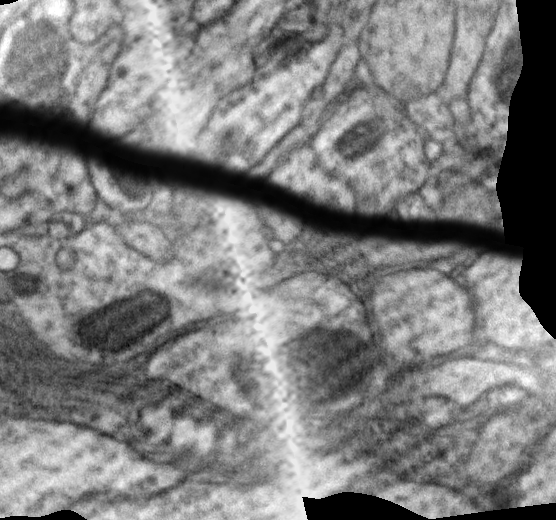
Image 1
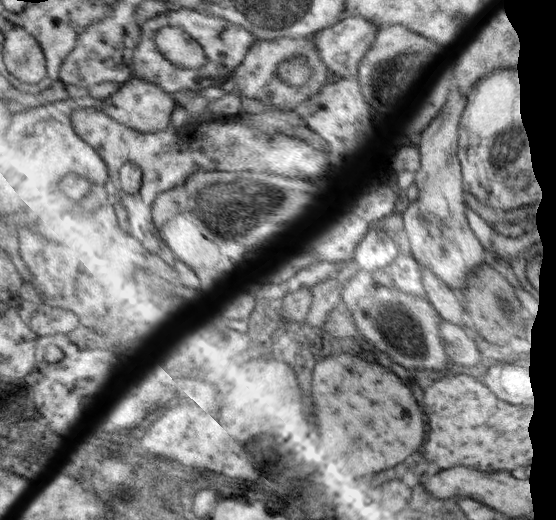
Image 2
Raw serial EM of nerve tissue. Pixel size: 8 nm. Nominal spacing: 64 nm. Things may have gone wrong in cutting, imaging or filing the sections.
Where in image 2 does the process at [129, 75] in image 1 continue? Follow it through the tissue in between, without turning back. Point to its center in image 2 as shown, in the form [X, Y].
[39, 146]

